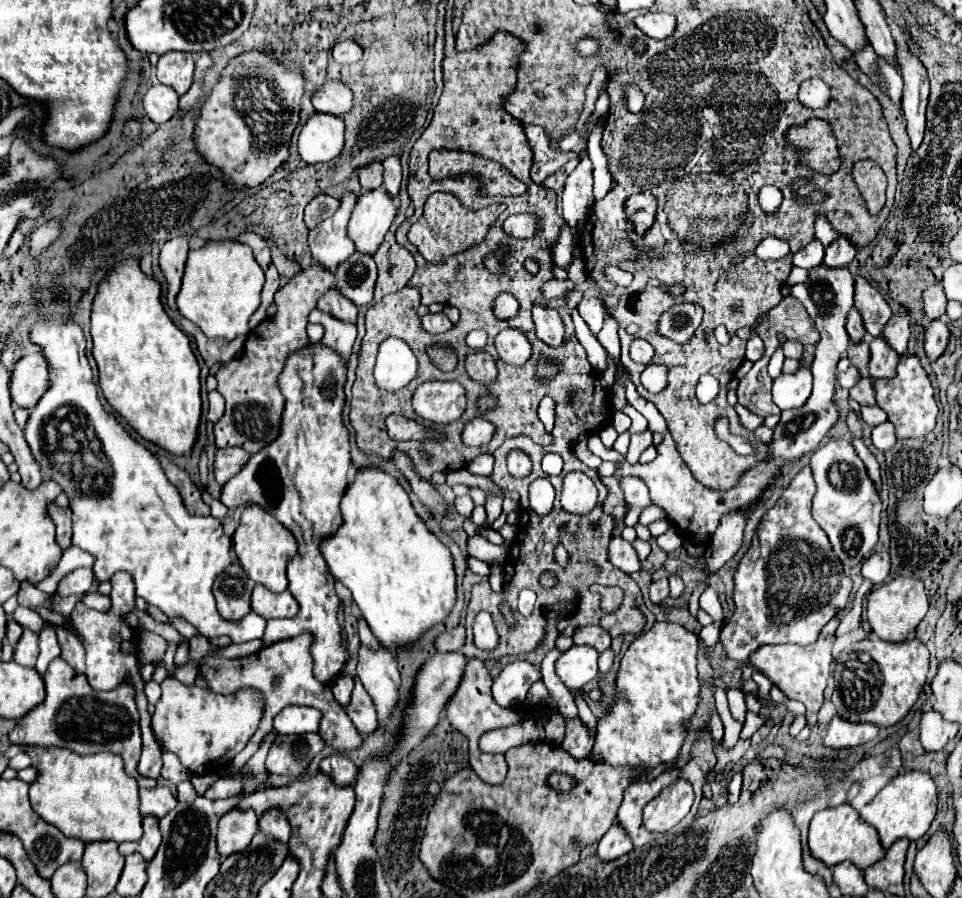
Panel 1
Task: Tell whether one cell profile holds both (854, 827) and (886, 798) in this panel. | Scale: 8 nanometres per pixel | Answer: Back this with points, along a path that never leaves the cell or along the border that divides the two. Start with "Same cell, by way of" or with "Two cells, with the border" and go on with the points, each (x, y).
Two cells, with the border (859, 813), (861, 819), (865, 821), (865, 823), (868, 823), (869, 825), (871, 825), (871, 827), (874, 827), (877, 830), (881, 845), (886, 850)

